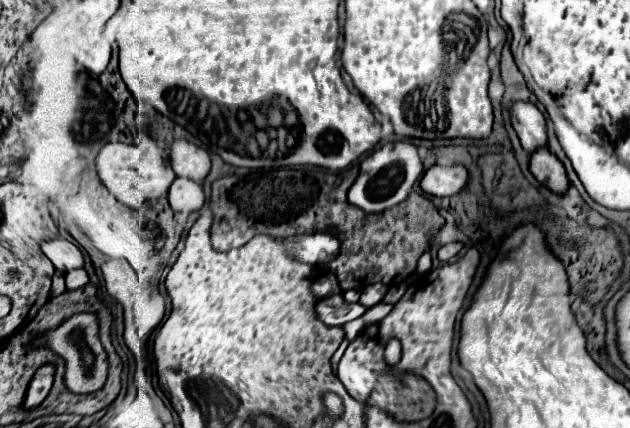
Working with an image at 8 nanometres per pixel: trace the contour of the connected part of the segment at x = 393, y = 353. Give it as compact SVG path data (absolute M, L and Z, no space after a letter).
M393 338L390 339L385 348L385 360L389 367L394 367L397 365L401 358L401 344L400 342Z

